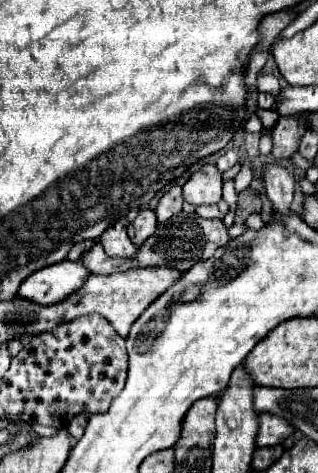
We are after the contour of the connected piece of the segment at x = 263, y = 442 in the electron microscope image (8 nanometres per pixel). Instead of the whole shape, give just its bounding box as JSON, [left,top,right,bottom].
[256,414,294,446]

